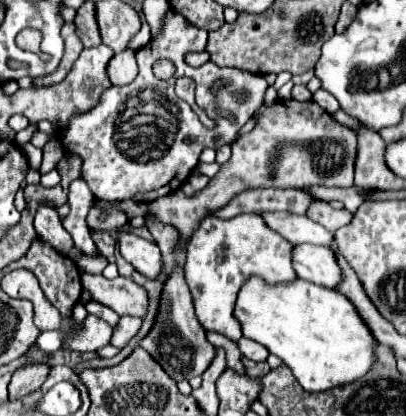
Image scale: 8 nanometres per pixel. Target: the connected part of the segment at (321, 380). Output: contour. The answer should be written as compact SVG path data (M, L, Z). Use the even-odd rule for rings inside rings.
M251 276L237 294L233 314L241 324L243 336L279 356L307 392L323 392L349 384L375 362L375 338L363 320L359 320L355 306L333 288L323 288L301 278L267 284L259 276Z

